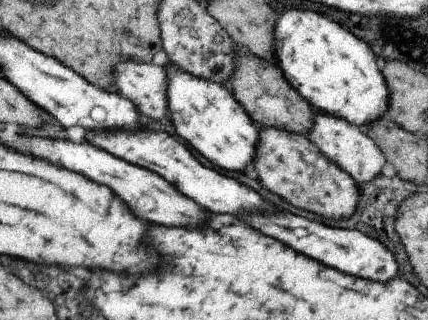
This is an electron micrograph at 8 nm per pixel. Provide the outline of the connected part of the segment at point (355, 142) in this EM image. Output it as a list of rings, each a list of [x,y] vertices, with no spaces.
[[[317,112],[314,126],[308,133],[308,138],[321,150],[323,155],[342,167],[342,170],[351,174],[358,184],[373,181],[376,177],[382,175],[382,166],[386,164],[387,160],[364,128],[350,124],[344,119]]]

